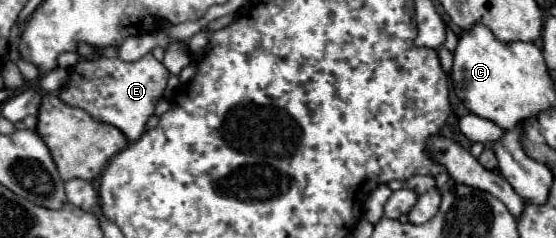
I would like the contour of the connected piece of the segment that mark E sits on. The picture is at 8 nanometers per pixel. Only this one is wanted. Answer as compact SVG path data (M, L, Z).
M80 42L76 52L80 60L70 72L78 74L70 74L68 86L60 90L58 98L68 106L86 110L94 120L104 120L106 124L116 126L130 142L138 140L164 94L170 72L152 54L146 54L136 62L124 62L118 58L118 48L100 48L86 42Z

